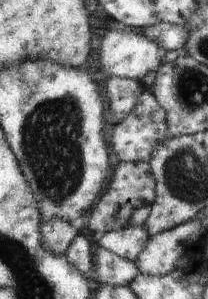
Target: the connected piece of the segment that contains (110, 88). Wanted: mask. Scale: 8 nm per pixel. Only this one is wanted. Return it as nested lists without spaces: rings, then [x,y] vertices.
[[[114,76],[108,78],[104,91],[108,99],[109,121],[116,123],[125,118],[137,104],[137,99],[141,96],[142,84],[135,79]]]

